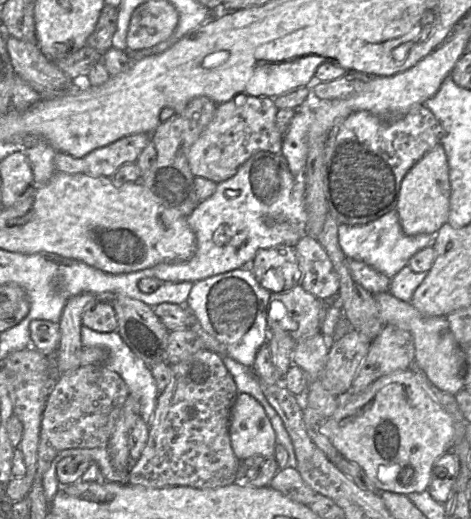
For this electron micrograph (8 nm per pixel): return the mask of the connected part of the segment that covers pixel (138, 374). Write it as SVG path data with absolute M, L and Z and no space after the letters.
M81 326L81 341L84 347L100 346L105 347L109 356L104 365L110 370L118 373L125 381L129 395L134 396L140 403L140 415L149 427L151 425L152 414L155 409L159 390L155 378L152 376L150 367L144 361L136 356L133 351L123 341L117 330L112 332L98 332L86 326Z

